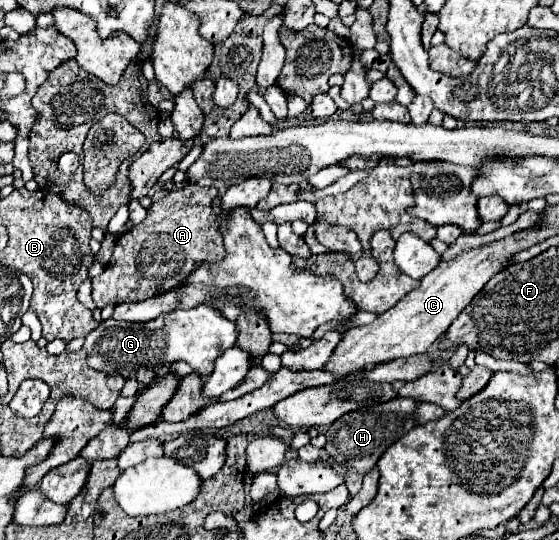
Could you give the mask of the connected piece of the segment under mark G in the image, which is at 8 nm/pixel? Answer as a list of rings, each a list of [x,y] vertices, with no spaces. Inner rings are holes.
[[[208,304],[190,308],[190,310],[172,310],[168,314],[160,314],[158,318],[146,324],[130,324],[118,322],[114,318],[102,320],[98,328],[94,328],[86,340],[84,350],[88,354],[88,366],[104,372],[118,374],[120,370],[140,370],[150,368],[156,370],[162,364],[184,360],[192,366],[194,372],[202,376],[210,376],[214,370],[214,360],[236,344],[236,328],[234,322],[226,320]]]

